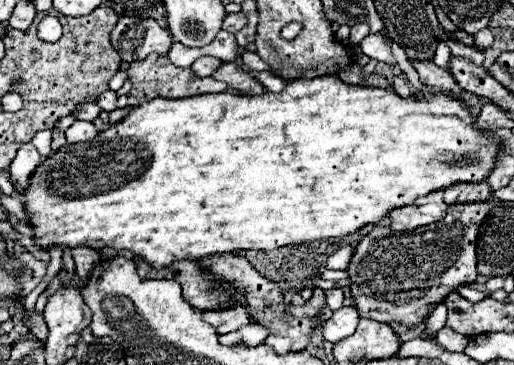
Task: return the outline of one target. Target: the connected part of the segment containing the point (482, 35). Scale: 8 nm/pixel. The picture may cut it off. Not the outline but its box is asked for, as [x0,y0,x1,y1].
[475,28,493,50]

